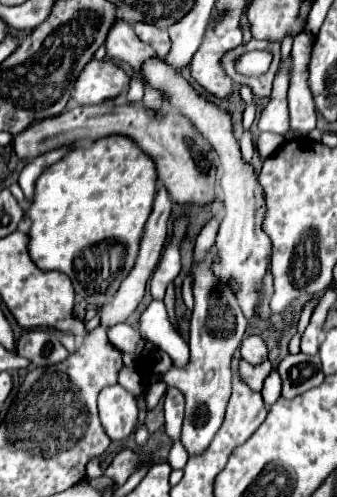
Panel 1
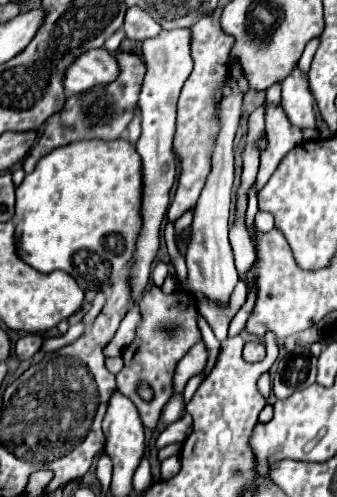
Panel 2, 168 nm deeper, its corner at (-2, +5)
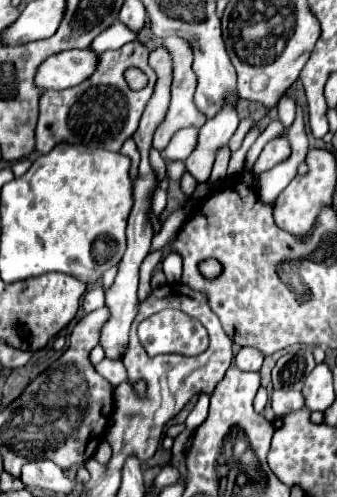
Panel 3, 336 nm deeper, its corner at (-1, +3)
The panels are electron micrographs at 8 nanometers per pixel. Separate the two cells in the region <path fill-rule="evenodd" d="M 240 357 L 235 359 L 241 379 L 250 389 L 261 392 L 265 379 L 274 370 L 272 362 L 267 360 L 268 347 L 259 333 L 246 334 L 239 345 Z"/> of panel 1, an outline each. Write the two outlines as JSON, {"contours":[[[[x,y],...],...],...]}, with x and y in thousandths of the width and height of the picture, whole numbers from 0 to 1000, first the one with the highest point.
{"contours":[[[[766,668],[730,672],[709,704],[712,720],[748,734],[772,734],[792,724],[795,698]]],[[[706,718],[697,722],[697,730],[709,753],[715,753],[715,763],[742,777],[742,783],[760,789],[777,787],[786,763],[813,744],[807,728],[798,724],[783,726],[772,734],[748,734]]]]}

